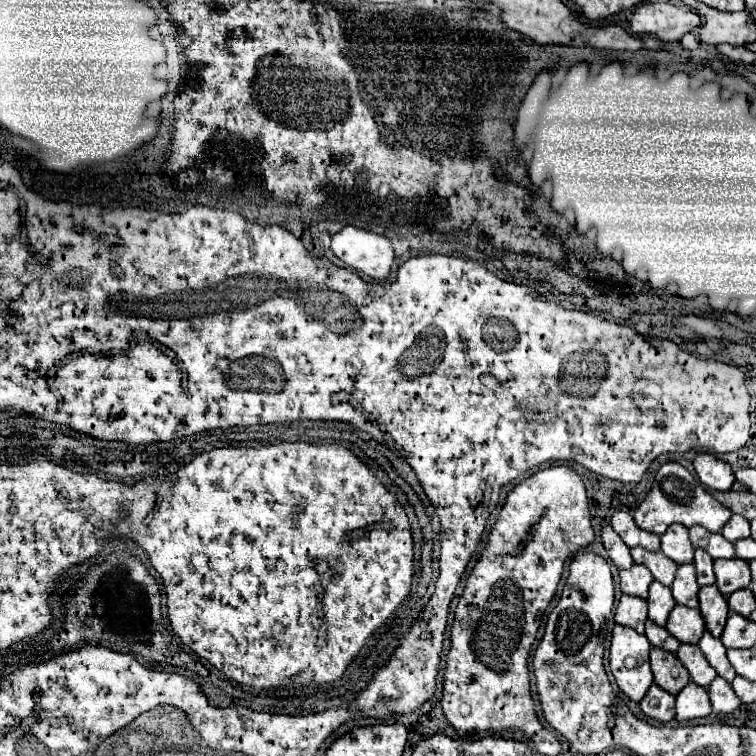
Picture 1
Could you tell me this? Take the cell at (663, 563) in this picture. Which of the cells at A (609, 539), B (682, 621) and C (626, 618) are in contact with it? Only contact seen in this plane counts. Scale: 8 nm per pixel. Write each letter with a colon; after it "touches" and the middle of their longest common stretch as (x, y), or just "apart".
A: touches (631, 555)
B: apart
C: apart

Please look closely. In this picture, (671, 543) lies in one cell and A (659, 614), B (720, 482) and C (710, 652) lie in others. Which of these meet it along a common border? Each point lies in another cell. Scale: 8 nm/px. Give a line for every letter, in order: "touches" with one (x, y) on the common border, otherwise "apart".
A: apart
B: apart
C: apart

